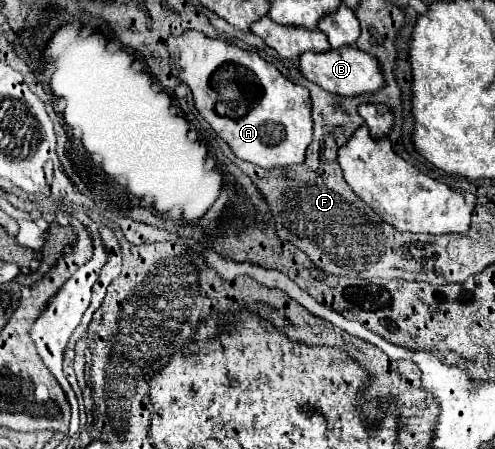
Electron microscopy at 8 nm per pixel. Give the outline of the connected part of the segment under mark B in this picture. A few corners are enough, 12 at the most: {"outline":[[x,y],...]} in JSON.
{"outline":[[348,45],[302,53],[300,73],[336,95],[376,93],[376,57]]}

